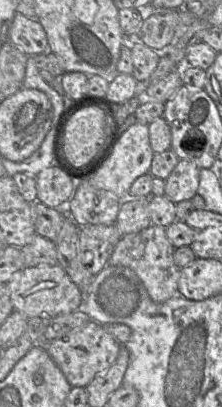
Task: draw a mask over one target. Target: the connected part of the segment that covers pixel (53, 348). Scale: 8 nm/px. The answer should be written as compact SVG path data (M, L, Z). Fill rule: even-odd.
M90 320L86 325L83 325L73 330L72 332L69 332L63 337L51 343L45 343L46 351L48 352L52 360L56 363L56 365L60 368L60 370L63 372L63 374L65 375L66 379L68 380L68 382L71 384L72 387L87 387L98 374L108 369L116 361L118 357L121 344L119 344L119 342L117 342L116 339L104 329L102 324L120 324L120 323L99 323L94 320Z

